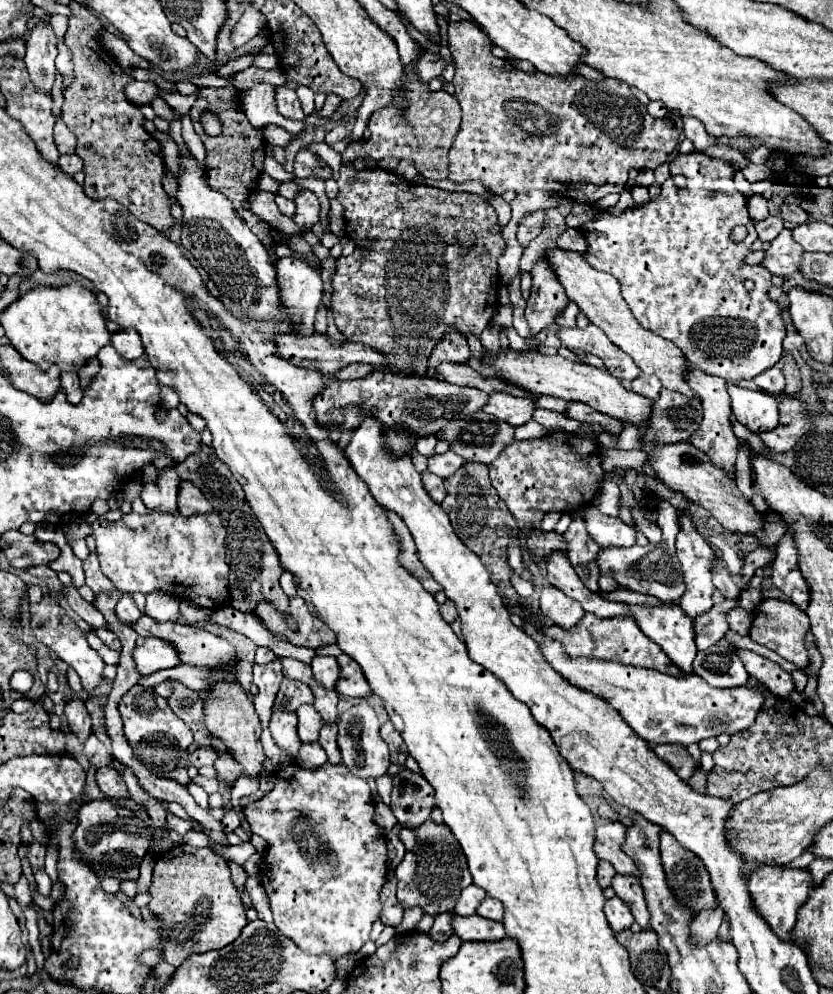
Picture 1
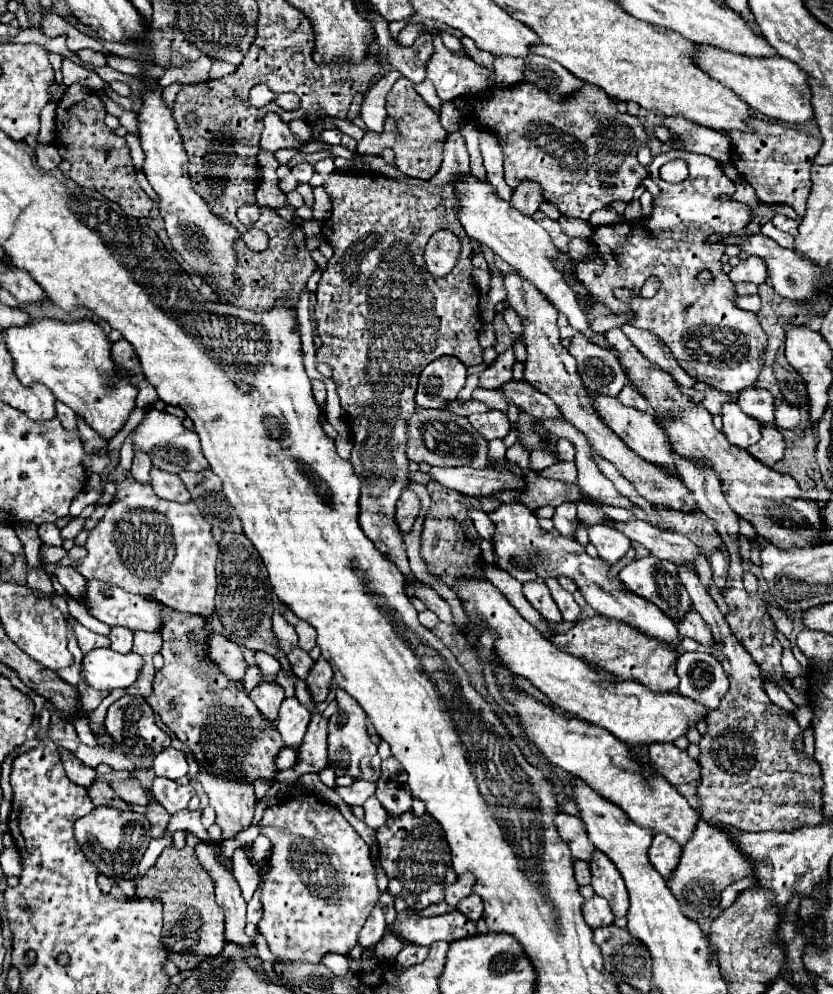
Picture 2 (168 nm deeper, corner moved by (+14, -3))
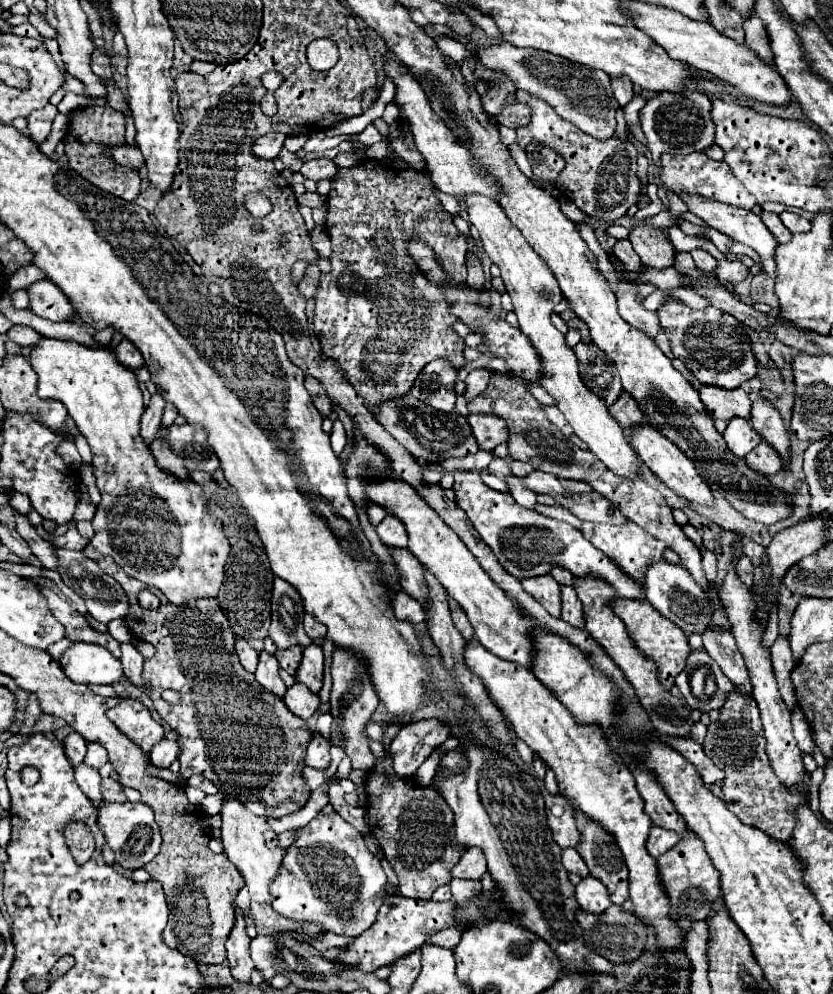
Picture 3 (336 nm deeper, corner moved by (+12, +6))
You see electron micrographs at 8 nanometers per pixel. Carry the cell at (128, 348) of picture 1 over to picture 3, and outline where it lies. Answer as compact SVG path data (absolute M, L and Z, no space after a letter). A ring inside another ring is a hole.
M123 338L123 340L117 344L115 352L117 352L117 360L119 360L121 364L125 364L125 366L129 366L129 368L133 368L133 370L143 366L143 356L141 356L141 352L139 352L139 350L135 348L135 344L129 342L127 338Z

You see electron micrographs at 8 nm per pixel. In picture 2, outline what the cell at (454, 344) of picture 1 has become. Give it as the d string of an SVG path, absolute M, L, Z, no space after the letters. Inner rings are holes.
M439 357L431 361L419 377L417 385L417 407L431 409L447 409L451 401L455 401L457 393L465 387L467 369L455 357Z

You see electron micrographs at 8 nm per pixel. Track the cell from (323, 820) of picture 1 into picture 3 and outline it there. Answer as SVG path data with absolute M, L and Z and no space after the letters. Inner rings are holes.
M319 812L307 826L303 826L303 828L297 830L297 838L295 838L295 842L287 848L287 852L285 852L285 856L283 856L283 864L281 864L281 868L279 868L279 876L271 882L269 892L271 892L271 906L273 906L273 910L275 910L279 916L289 918L289 920L295 920L297 924L305 924L305 922L309 922L309 924L319 924L319 926L321 926L323 930L327 930L327 932L343 934L343 936L351 936L351 938L355 938L355 936L363 934L363 932L375 922L375 918L377 918L377 910L379 910L379 906L383 904L383 898L387 896L387 888L385 888L385 886L387 886L387 876L385 876L385 872L383 872L379 860L367 850L361 832L359 832L357 828L353 828L347 820L343 820L343 816L339 818L337 812L331 812L331 814L323 814L323 812Z

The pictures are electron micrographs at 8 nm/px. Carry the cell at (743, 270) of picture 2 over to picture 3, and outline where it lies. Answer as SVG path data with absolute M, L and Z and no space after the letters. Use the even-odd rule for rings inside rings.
M721 260L715 274L721 284L739 284L749 276L749 268L739 260Z

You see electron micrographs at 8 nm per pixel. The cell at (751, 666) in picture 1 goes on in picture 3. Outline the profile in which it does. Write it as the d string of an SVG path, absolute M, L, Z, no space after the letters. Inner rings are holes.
M799 704L791 706L791 726L793 726L793 734L795 734L795 740L797 740L797 746L799 746L803 752L813 754L811 730L809 730L809 724L803 720L803 712L801 712Z

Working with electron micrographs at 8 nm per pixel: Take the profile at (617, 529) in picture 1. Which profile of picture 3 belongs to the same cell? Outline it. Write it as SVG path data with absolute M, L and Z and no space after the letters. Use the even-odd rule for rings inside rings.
M629 522L621 531L613 532L608 525L596 524L591 544L607 554L637 582L643 580L643 570L661 560L665 548L663 542L643 532L636 524Z

